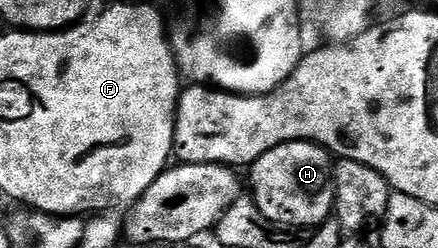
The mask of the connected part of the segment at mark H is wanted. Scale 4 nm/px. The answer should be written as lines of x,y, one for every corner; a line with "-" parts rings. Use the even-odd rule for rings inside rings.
285,142
284,144
280,144
276,148
264,152
264,156
257,158
249,167
248,173
250,173
250,182
248,178
249,189
250,186
254,189
254,191
252,191
254,203
260,208
260,212
264,212
264,216
268,216
268,220
272,220
280,227
289,228
291,226
304,226
307,228
318,228
335,213
334,195
336,193
336,162
330,151
324,149
316,142

